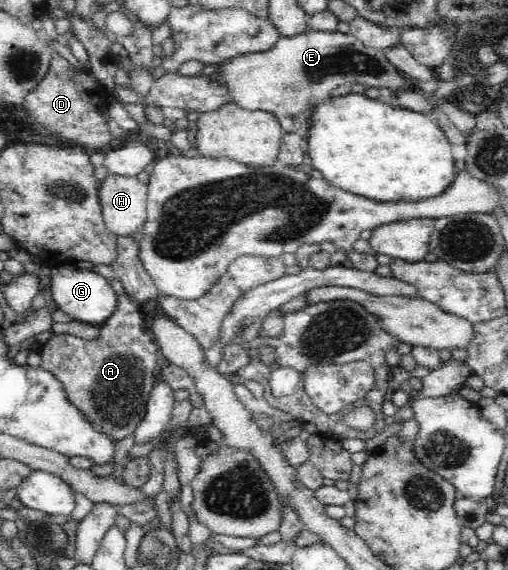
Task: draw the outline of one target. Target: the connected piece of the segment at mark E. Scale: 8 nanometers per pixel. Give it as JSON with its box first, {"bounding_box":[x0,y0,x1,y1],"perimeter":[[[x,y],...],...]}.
{"bounding_box":[218,29,418,118],"perimeter":[[[308,29],[294,37],[280,36],[269,51],[240,55],[231,61],[218,64],[218,67],[222,72],[222,79],[226,80],[227,87],[234,96],[232,102],[248,111],[272,112],[278,118],[294,117],[305,108],[321,103],[330,97],[338,85],[362,83],[368,87],[387,87],[390,91],[418,91],[416,78],[402,75],[382,50],[365,47],[357,37],[338,30],[331,32]]]}

